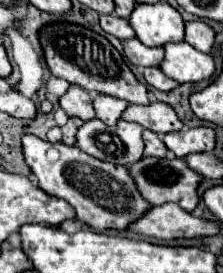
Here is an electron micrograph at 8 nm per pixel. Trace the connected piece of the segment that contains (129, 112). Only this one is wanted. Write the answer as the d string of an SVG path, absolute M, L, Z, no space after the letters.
M152 102L148 106L134 106L134 104L130 104L124 110L122 120L136 122L136 124L140 124L146 130L156 132L158 136L182 130L182 122L178 120L176 112L168 104L162 104L162 102Z

